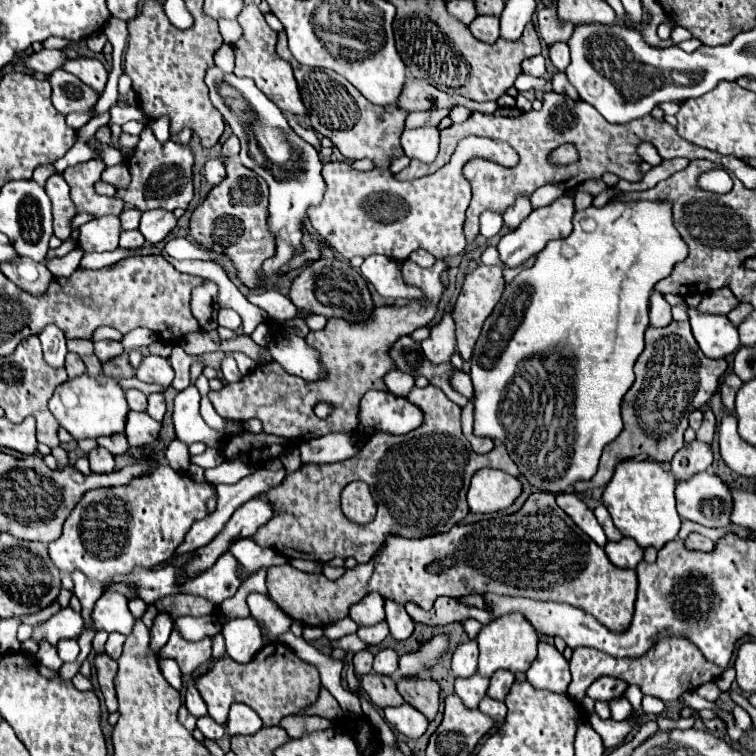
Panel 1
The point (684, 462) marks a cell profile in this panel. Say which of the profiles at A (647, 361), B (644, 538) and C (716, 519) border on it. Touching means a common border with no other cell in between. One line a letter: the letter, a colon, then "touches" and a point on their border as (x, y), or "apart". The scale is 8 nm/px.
A: touches (675, 454)
B: touches (672, 473)
C: touches (693, 474)

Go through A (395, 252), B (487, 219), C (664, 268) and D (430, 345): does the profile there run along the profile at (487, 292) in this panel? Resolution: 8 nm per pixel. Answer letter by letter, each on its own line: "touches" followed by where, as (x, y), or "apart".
A: apart
B: apart
C: touches (485, 322)
D: touches (454, 328)

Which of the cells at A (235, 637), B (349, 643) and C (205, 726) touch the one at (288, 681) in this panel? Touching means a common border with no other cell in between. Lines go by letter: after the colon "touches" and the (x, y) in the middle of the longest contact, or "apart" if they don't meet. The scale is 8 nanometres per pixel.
A: touches (241, 662)
B: apart
C: touches (215, 720)

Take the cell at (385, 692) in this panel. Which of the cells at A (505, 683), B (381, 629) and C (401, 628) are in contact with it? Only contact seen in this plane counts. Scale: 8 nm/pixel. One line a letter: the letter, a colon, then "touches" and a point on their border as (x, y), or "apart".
A: apart
B: apart
C: apart

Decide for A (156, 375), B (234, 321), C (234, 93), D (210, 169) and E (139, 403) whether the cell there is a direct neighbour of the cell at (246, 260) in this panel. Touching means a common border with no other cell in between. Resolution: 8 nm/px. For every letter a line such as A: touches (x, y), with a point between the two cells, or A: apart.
A: apart
B: apart
C: touches (268, 214)
D: touches (224, 177)
E: apart

